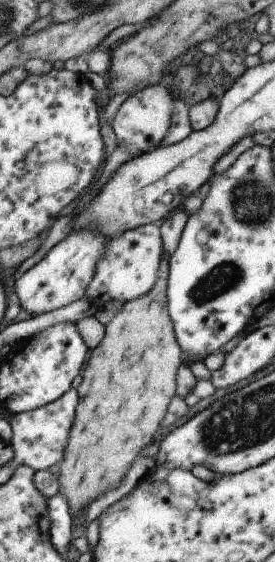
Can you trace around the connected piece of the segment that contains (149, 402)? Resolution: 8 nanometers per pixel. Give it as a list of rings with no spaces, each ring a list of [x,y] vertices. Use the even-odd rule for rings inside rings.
[[[161,251],[157,278],[149,293],[142,298],[123,303],[121,311],[105,325],[105,334],[101,342],[91,349],[88,355],[89,360],[86,361],[82,381],[76,389],[78,394],[78,405],[75,405],[76,415],[70,427],[68,443],[64,447],[64,457],[60,461],[60,477],[58,477],[58,485],[60,485],[58,493],[66,499],[70,515],[80,513],[98,495],[120,485],[134,457],[152,439],[158,425],[174,427],[182,423],[180,419],[188,413],[184,399],[175,395],[175,373],[182,359],[165,299],[167,261],[168,257]]]

